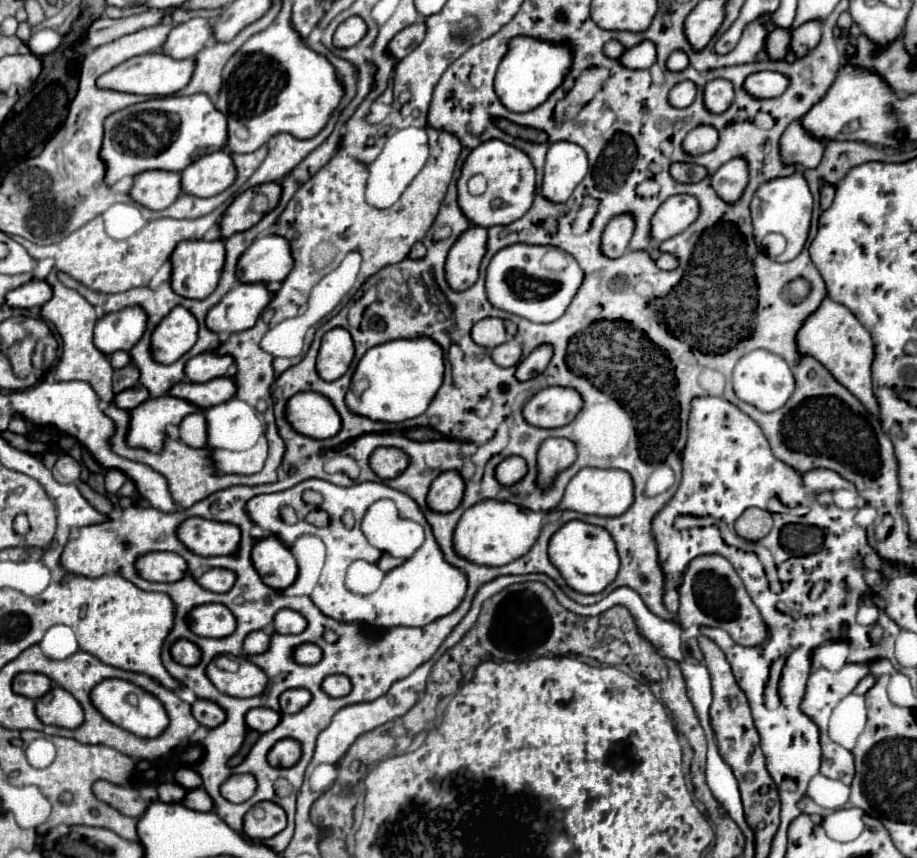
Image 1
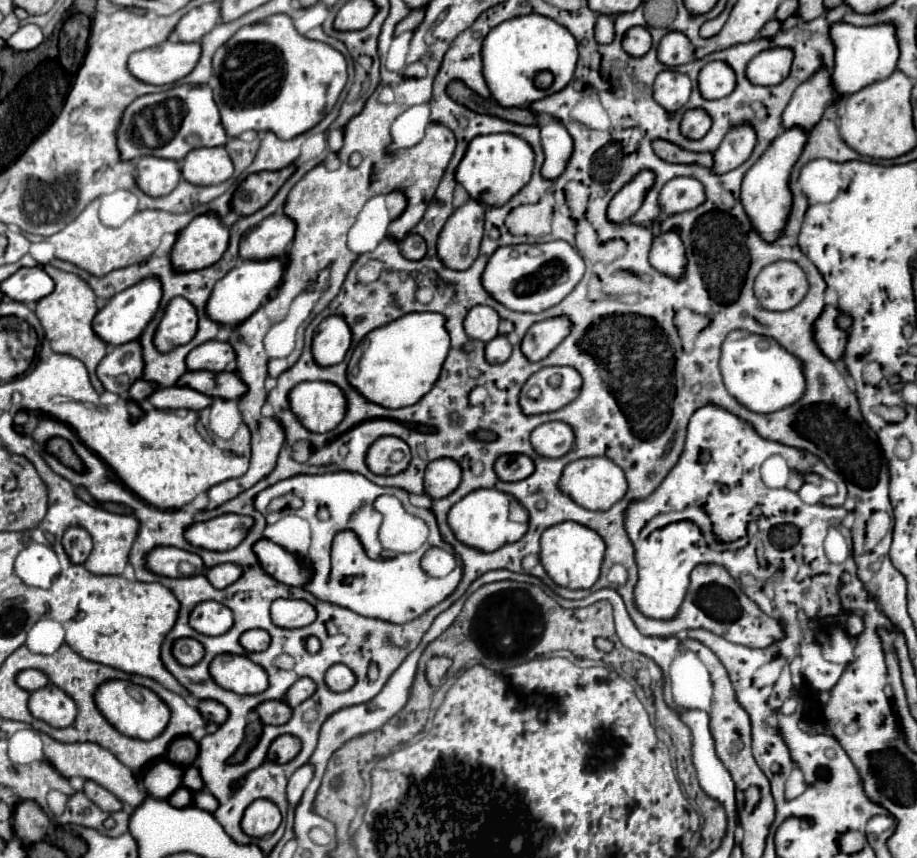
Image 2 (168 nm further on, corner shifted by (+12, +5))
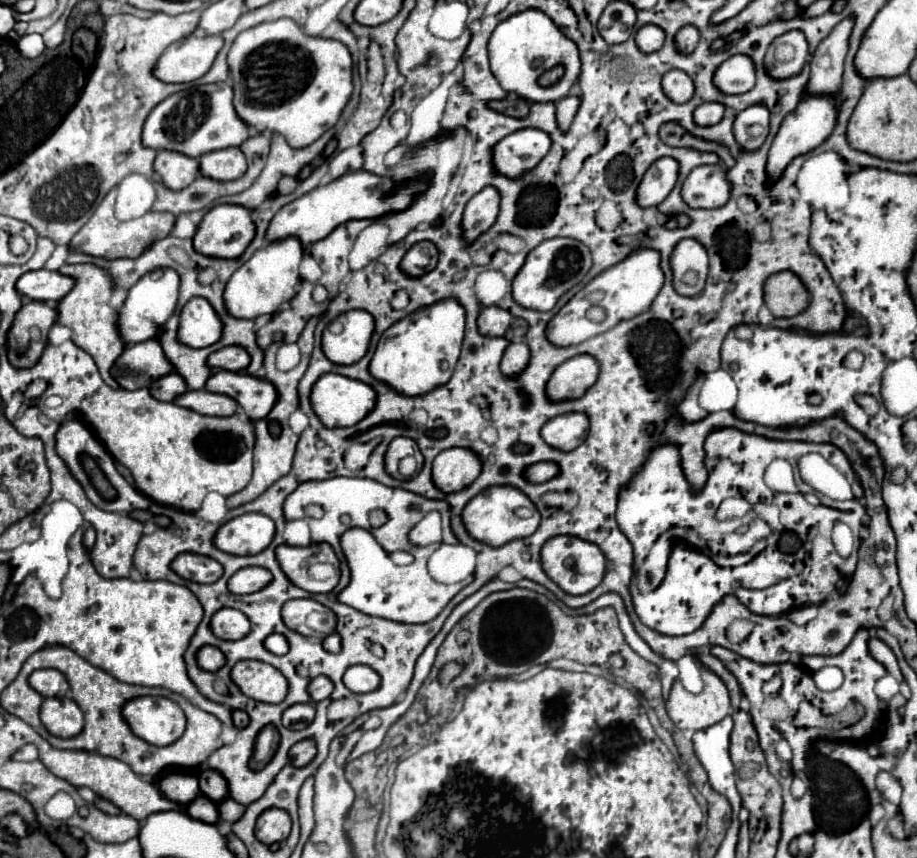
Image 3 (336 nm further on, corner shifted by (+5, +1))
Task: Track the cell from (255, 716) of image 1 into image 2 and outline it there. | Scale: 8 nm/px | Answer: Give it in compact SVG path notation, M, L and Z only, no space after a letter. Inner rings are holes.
M264 701L256 707L256 713L264 725L282 725L290 719L292 709L282 701Z

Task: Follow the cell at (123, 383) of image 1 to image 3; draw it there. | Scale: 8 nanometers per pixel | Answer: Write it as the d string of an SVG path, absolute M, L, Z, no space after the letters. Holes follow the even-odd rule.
M157 339L125 347L123 355L115 361L111 375L129 391L149 387L163 375L169 375L173 365L167 361Z

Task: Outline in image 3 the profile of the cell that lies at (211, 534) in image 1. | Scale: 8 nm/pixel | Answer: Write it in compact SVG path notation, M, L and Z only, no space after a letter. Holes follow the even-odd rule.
M245 513L221 525L213 543L217 543L217 549L231 553L231 555L257 555L273 541L273 537L275 537L273 519L269 519L263 513Z

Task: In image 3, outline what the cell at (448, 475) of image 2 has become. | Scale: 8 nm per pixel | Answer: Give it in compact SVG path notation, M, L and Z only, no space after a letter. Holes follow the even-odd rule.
M445 449L433 461L433 483L445 493L455 493L471 485L479 477L481 467L479 455L471 449Z

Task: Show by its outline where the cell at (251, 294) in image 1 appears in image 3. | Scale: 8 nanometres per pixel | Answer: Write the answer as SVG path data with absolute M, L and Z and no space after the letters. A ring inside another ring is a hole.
M285 237L257 249L253 257L243 263L225 287L225 307L233 317L255 319L265 313L275 313L285 301L291 301L299 285L299 265L303 259L303 245L297 237Z

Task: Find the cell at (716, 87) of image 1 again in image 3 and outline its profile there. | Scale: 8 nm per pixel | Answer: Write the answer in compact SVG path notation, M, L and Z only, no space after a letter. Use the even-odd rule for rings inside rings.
M733 55L715 75L717 87L727 95L739 95L755 85L755 63L749 55Z

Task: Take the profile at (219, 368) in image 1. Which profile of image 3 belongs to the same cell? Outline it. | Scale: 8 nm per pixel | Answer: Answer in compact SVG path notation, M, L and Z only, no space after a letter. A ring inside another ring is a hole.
M223 347L221 351L215 351L209 357L209 365L217 369L227 369L227 371L243 371L251 363L249 353L243 347Z

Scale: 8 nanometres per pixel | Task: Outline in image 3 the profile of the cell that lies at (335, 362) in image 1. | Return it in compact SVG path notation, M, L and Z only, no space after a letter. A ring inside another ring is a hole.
M361 309L341 313L323 331L323 351L333 363L357 363L367 353L373 331L375 321L371 313Z

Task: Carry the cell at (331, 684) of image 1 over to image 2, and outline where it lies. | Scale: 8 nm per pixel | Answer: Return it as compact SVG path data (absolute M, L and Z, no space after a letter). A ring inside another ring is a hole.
M338 663L326 671L324 681L326 681L328 689L332 689L332 691L348 691L356 679L354 679L354 673L346 665Z

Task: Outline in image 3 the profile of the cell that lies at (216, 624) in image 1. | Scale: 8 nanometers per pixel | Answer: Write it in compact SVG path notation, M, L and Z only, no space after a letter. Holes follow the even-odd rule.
M225 607L213 615L211 629L219 639L237 641L237 639L243 639L251 631L251 623L247 615L243 615L241 611Z

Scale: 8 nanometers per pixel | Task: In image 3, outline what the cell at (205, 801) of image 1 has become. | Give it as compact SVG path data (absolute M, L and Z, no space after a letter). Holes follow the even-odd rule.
M227 797L225 801L219 803L219 815L221 815L221 819L225 819L229 823L235 823L237 819L241 819L243 813L245 813L245 805L233 801L231 797Z

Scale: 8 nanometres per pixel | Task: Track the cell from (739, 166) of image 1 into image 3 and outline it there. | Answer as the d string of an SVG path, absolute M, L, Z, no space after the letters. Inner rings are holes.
M755 103L737 113L733 135L745 151L757 151L769 133L769 109L763 103Z

